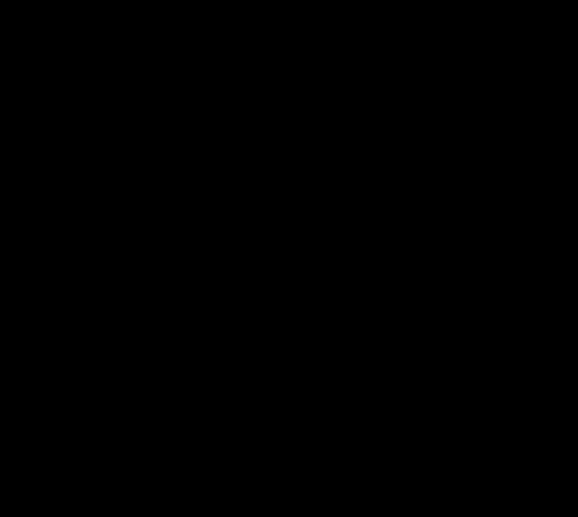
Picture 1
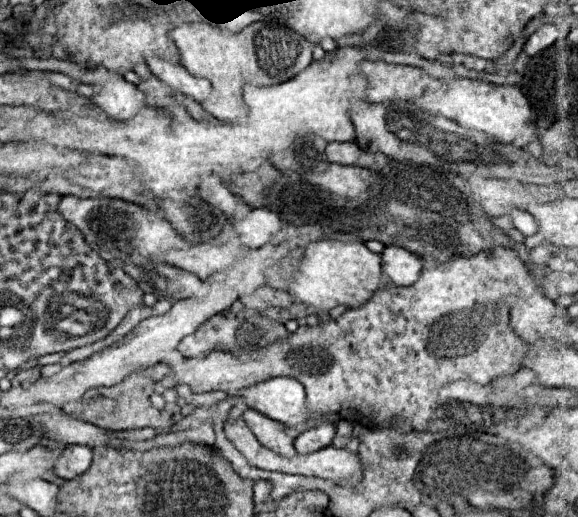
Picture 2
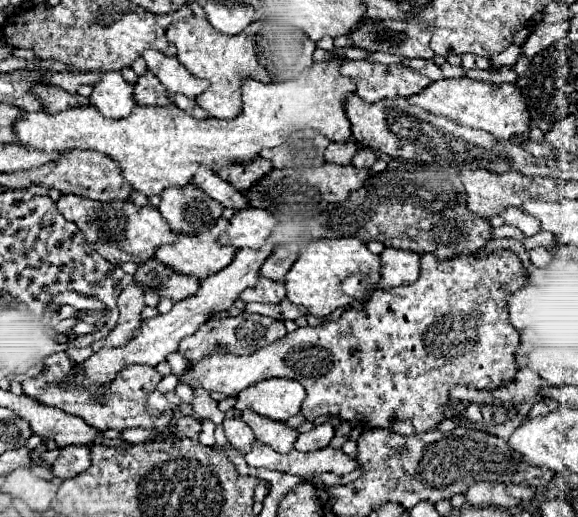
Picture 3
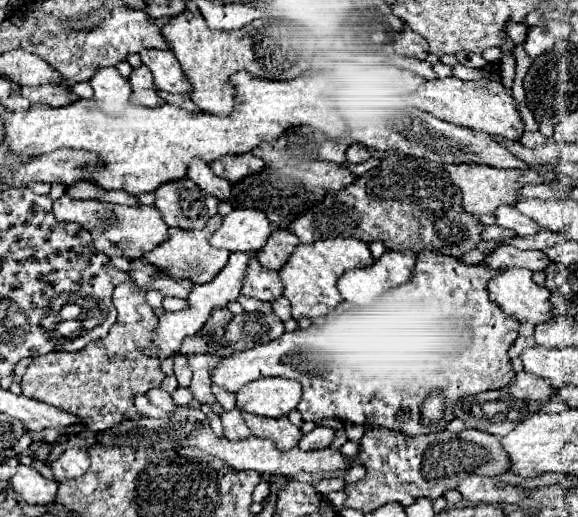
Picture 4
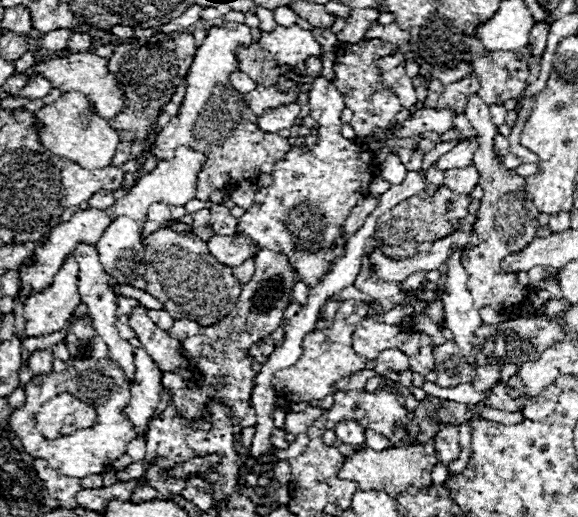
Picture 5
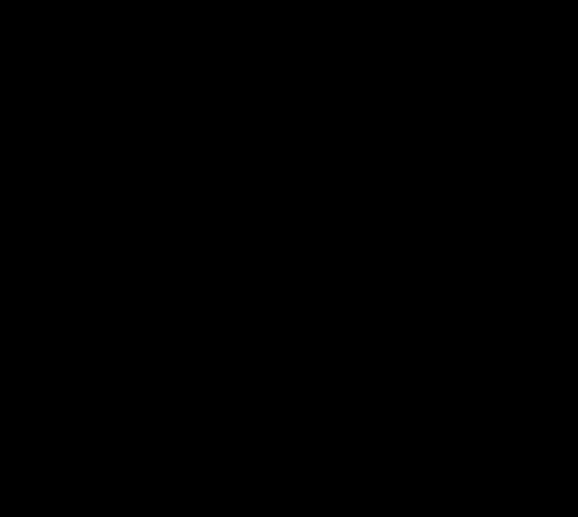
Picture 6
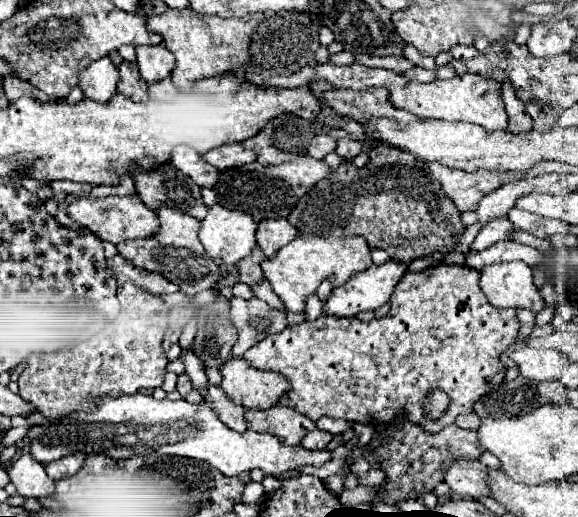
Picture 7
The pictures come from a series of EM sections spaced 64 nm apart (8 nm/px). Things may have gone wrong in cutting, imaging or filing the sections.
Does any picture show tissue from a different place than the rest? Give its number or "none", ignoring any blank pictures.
5

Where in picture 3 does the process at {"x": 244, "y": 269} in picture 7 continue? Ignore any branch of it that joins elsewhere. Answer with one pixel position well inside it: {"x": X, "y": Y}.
{"x": 267, "y": 291}

